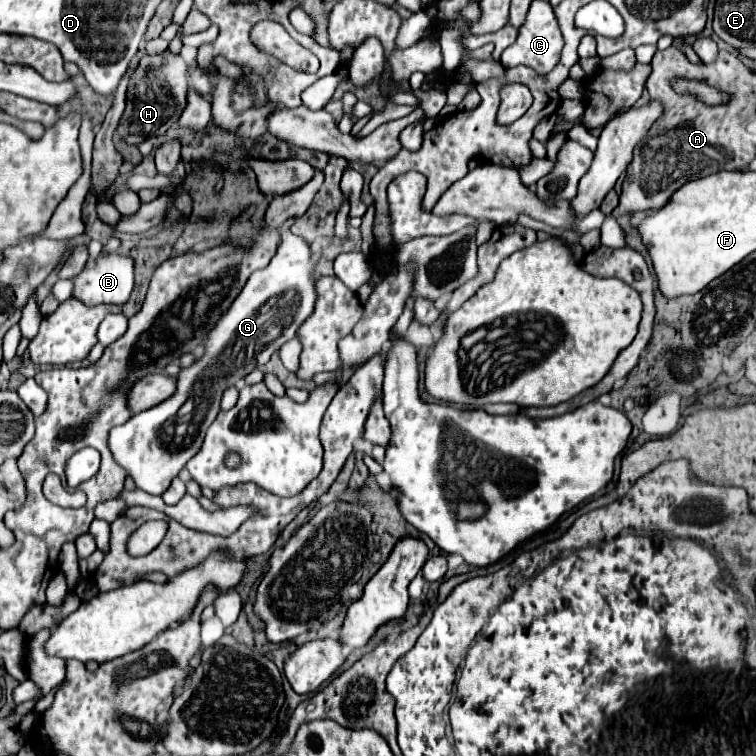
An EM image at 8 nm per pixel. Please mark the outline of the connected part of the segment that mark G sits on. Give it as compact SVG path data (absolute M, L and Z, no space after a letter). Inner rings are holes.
M284 223L282 241L270 265L250 275L242 293L210 331L204 355L176 375L174 395L160 405L132 415L128 423L110 431L114 459L128 471L138 489L150 495L162 495L182 467L200 451L206 429L220 413L222 393L252 373L258 367L258 357L260 365L268 363L274 351L296 337L298 327L310 317L310 311L314 311L316 291L312 271L316 259L318 255L310 251L310 245L302 237L292 235L290 225ZM186 401L192 401L192 413L176 417ZM170 419L174 419L174 427L170 431L160 431Z

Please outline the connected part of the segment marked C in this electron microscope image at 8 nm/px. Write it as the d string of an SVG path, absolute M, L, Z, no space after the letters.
M534 1L530 5L530 11L526 15L526 21L522 23L522 27L518 29L518 39L516 43L512 43L504 53L500 63L504 67L516 67L516 65L526 65L530 69L534 69L538 75L546 75L550 73L558 59L560 59L560 51L562 51L562 35L558 31L558 21L554 19L554 11L550 7L548 1Z

